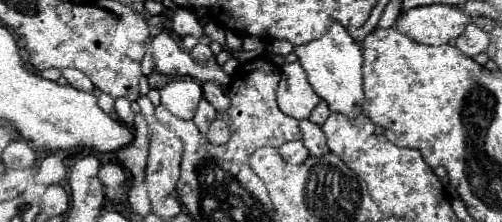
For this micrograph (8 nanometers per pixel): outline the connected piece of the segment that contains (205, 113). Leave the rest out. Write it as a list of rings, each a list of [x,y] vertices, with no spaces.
[[[201,99],[201,103],[199,103],[197,109],[195,109],[193,121],[195,121],[195,125],[201,129],[203,135],[207,133],[207,127],[209,127],[209,123],[211,123],[215,117],[217,117],[217,109],[215,109],[207,99]]]

